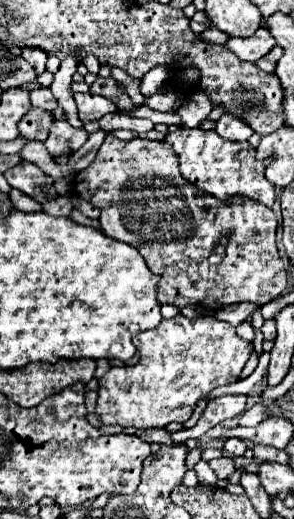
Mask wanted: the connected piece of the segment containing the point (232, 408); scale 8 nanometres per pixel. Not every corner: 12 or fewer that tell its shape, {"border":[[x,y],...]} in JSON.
{"border":[[220,395],[194,427],[171,434],[176,443],[242,415],[246,395]]}

